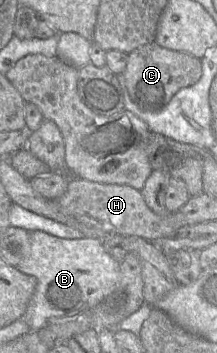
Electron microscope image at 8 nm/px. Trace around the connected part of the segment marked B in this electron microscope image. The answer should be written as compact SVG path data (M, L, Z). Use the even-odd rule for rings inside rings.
M43 231L30 232L28 254L16 268L37 280L22 317L30 330L68 321L90 311L120 280L120 263L105 251L100 239L63 239Z

